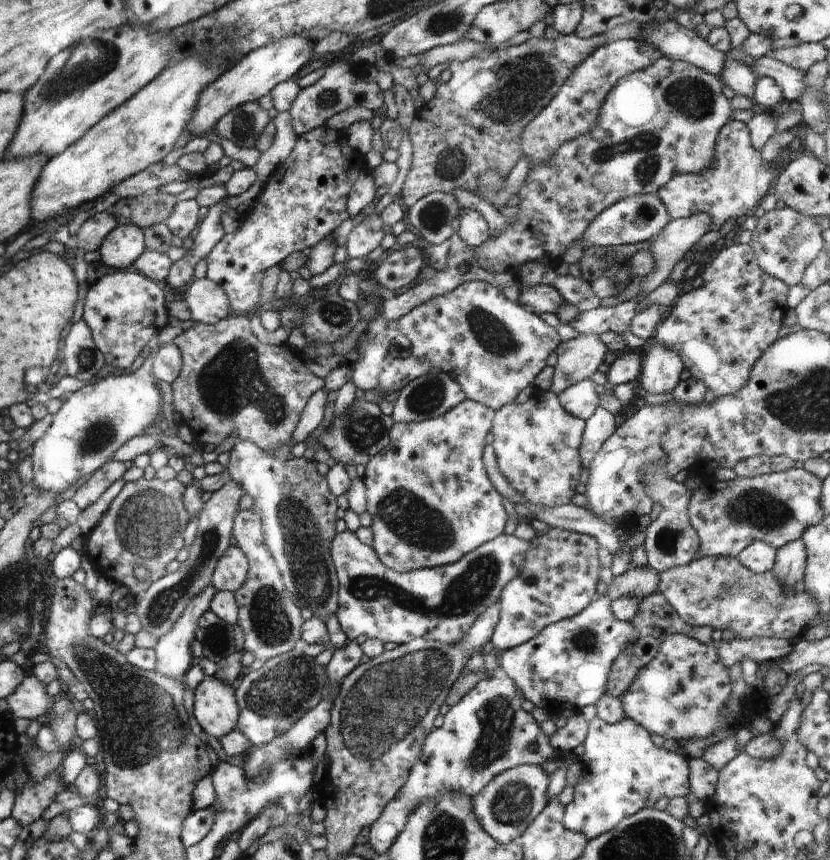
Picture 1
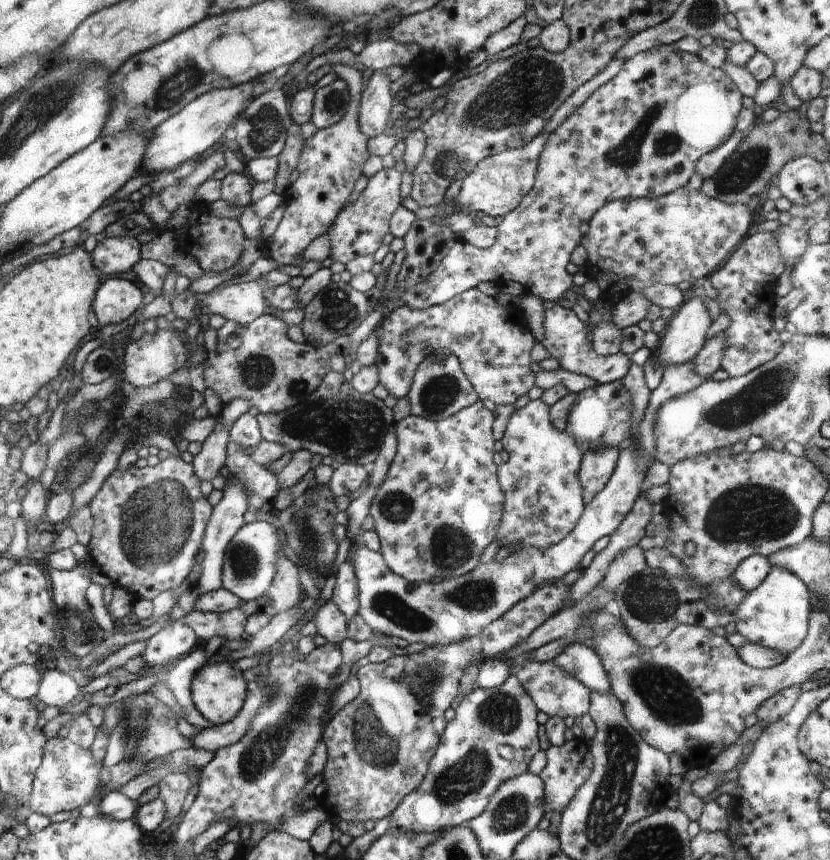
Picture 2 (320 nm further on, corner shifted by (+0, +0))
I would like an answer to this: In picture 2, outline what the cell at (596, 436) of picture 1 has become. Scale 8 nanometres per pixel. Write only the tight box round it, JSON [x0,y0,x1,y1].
[579,448,621,505]

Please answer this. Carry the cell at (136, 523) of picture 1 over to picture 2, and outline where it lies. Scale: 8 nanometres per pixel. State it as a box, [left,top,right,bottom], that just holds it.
[86,455,212,601]

